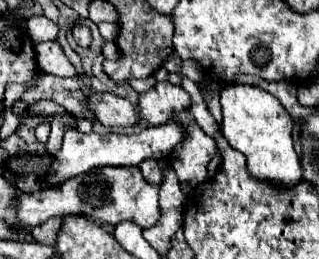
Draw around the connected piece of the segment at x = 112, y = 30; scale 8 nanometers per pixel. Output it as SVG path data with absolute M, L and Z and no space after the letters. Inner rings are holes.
M102 22L98 24L98 28L106 41L114 41L119 32L119 26L115 23Z

